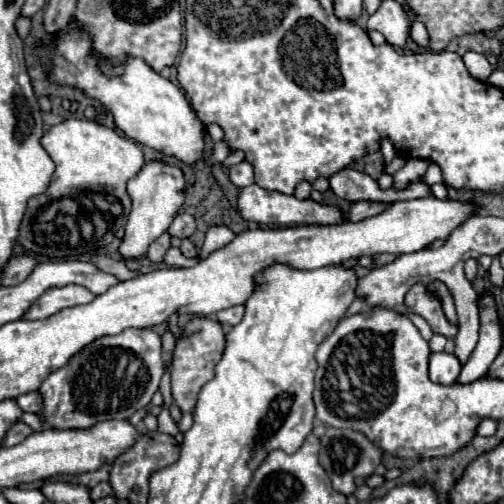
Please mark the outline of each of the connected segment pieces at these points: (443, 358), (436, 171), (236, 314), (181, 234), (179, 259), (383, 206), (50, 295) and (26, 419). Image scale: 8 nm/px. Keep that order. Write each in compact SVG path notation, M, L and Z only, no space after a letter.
M440 352L430 356L430 380L436 384L452 384L460 374L460 362L454 354Z
M430 164L430 166L428 166L428 170L426 170L426 174L424 174L424 180L426 180L426 184L430 184L430 186L434 186L434 184L442 182L442 180L444 180L442 170L440 170L436 164Z
M244 306L224 308L224 310L220 310L220 312L216 314L218 322L224 324L224 326L234 326L234 324L238 324L238 322L242 320L242 316L244 316Z
M178 214L174 218L174 222L170 224L168 232L170 236L178 236L178 238L188 238L196 228L196 220L190 214Z
M170 248L168 252L166 252L166 256L164 256L164 262L168 264L168 266L194 266L196 262L199 262L200 258L184 258L182 256L182 252L178 250L178 248Z
M356 202L356 204L352 204L352 208L348 212L348 220L350 222L360 222L364 218L382 214L384 210L388 210L388 206L390 204L386 204L386 202Z
M64 286L64 288L56 288L56 290L46 290L40 298L36 298L36 302L28 308L28 314L24 314L24 320L40 320L40 318L48 318L64 308L72 308L72 306L80 306L80 304L88 304L96 298L96 294L92 294L88 288L84 286Z
M24 413L22 415L22 418L20 418L19 422L20 421L24 422L26 425L29 425L35 432L45 430L44 421L38 414Z

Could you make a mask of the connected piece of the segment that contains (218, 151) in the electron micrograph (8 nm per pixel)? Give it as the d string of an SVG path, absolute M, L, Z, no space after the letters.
M220 140L220 142L214 144L214 154L210 156L210 162L212 162L212 164L214 164L214 162L224 162L228 154L230 154L230 146L228 146L224 140Z

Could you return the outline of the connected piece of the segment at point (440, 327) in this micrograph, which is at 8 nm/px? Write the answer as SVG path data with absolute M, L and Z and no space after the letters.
M418 282L416 286L412 286L412 290L408 290L408 294L406 294L406 298L404 298L404 306L406 306L410 312L422 316L436 334L442 334L442 336L446 336L446 338L454 338L454 336L456 336L458 326L452 324L452 322L446 318L440 300L436 298L436 294L430 290L428 284Z

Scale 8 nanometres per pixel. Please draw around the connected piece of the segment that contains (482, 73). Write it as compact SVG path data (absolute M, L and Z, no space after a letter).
M468 52L468 58L464 56L464 60L466 60L466 66L468 66L468 72L470 72L476 80L482 80L482 82L484 82L484 80L490 76L490 72L494 70L482 54Z

